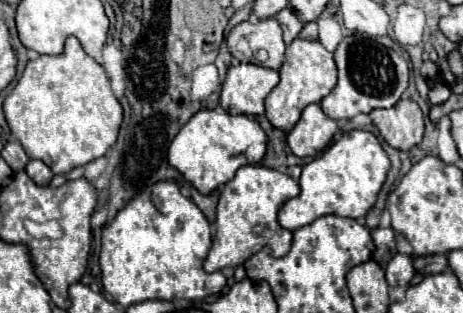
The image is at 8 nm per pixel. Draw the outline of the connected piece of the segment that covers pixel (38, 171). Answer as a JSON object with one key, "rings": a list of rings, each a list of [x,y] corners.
{"rings":[[[30,160],[26,166],[26,174],[38,184],[38,186],[48,186],[52,180],[52,170],[42,162],[42,160]]]}

